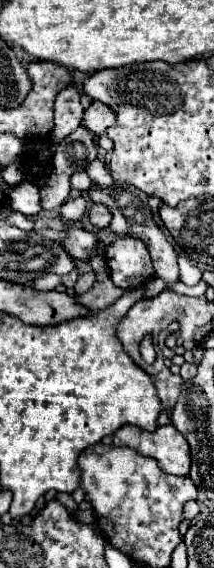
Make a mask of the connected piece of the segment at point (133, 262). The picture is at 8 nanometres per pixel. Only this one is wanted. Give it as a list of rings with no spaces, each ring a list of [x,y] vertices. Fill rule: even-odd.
[[[122,237],[108,245],[106,263],[114,285],[122,289],[142,287],[154,275],[146,245],[134,237]]]

